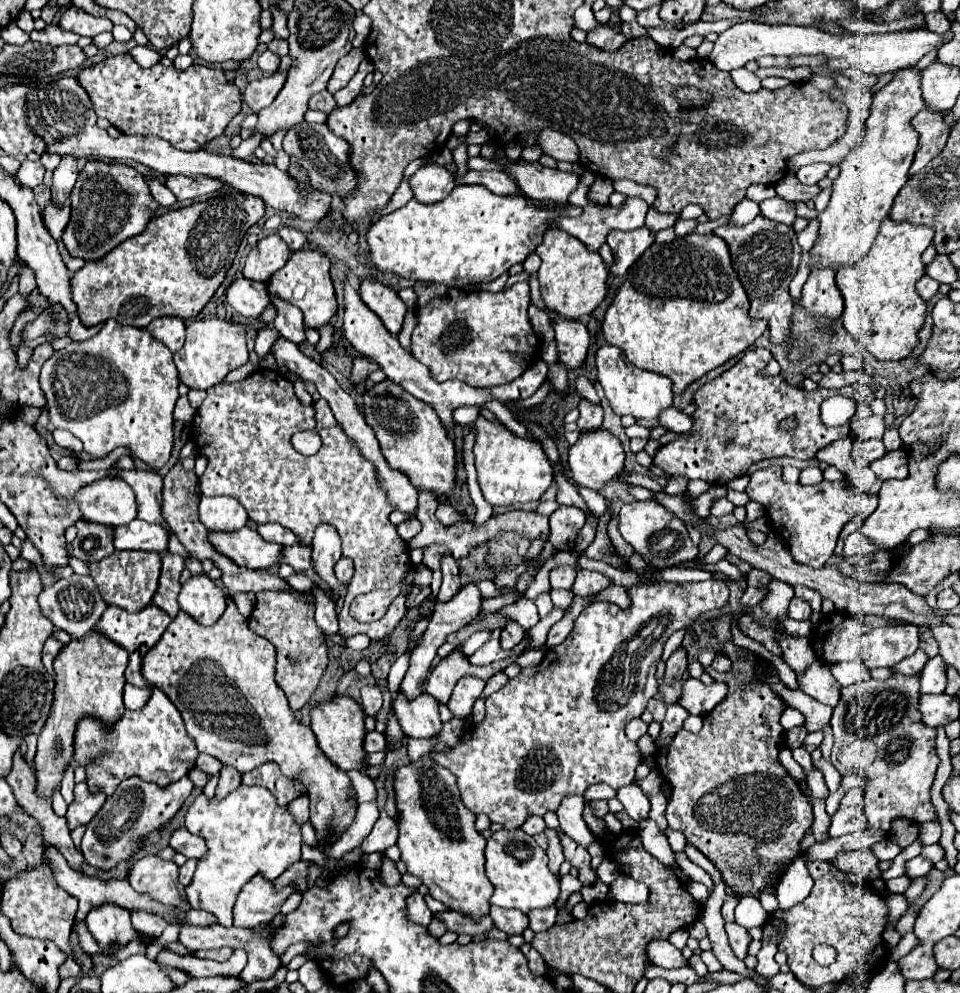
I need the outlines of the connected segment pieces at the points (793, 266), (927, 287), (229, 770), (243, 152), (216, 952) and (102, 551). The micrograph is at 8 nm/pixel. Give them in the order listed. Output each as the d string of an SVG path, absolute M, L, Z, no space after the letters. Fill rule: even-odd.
M758 215L754 221L742 227L722 225L714 229L714 235L722 237L730 247L732 265L750 299L750 317L768 321L770 343L788 345L792 341L790 329L792 329L792 313L794 313L794 299L790 297L788 285L798 271L800 251L802 251L796 241L796 231L788 225Z
M924 275L924 277L918 279L918 283L916 283L916 291L918 291L918 295L920 295L922 299L932 299L932 297L938 293L938 283L936 283L932 277Z
M224 765L222 771L220 771L220 781L218 781L218 787L216 787L216 797L218 797L218 799L224 799L224 797L230 795L238 785L240 785L240 773L238 773L234 767Z
M256 133L234 148L231 152L231 156L238 159L246 160L249 156L252 156L255 150L260 146L260 142L264 140L262 134Z
M222 947L222 949L212 949L212 951L196 951L196 957L214 959L214 961L228 961L232 953L234 953L232 947Z
M76 521L74 525L78 529L76 539L72 541L72 549L74 555L82 561L100 561L104 557L108 557L110 553L114 553L114 527L112 525L102 525L102 523L92 523L92 521ZM86 537L94 539L94 549L92 551L84 551L82 549L82 541Z

